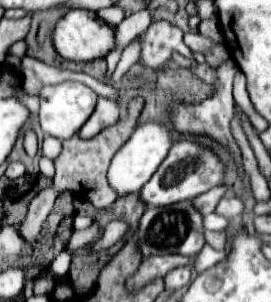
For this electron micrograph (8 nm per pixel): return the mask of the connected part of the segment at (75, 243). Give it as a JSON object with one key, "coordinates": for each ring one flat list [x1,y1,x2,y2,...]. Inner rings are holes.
{"coordinates":[[93,223,89,229,85,229,85,231,73,231,73,235,71,235,69,240,69,245,67,245,66,250,70,253,71,256,77,250,88,248,95,239,97,239,97,227,95,227,97,223]]}

